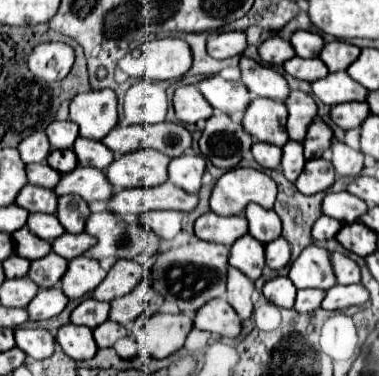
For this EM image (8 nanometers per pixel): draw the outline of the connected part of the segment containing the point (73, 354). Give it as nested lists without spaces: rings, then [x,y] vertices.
[[[63,325],[57,333],[57,343],[71,359],[91,359],[97,353],[93,331],[87,327]]]

